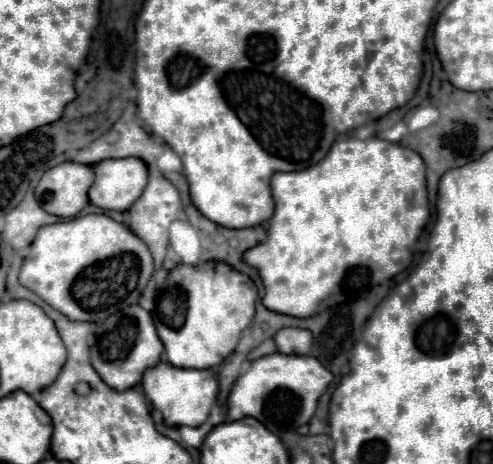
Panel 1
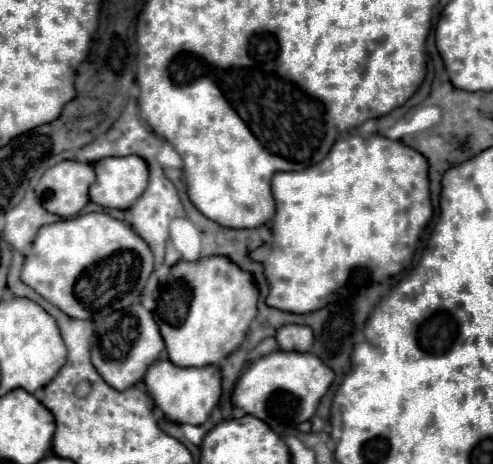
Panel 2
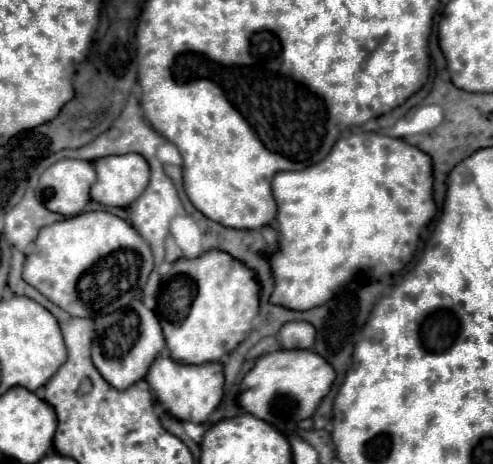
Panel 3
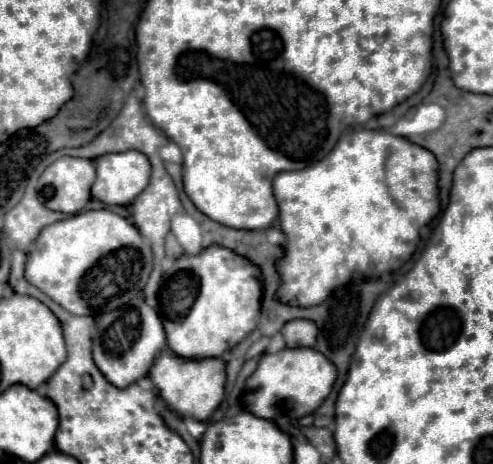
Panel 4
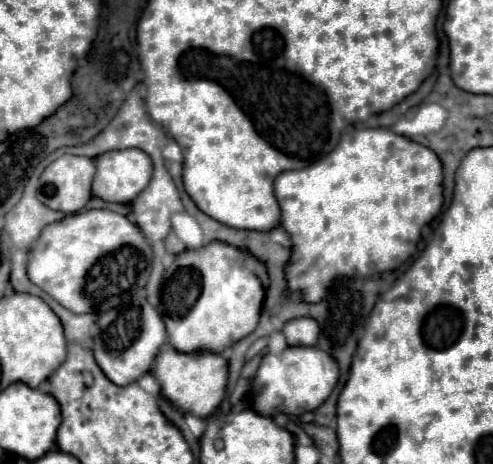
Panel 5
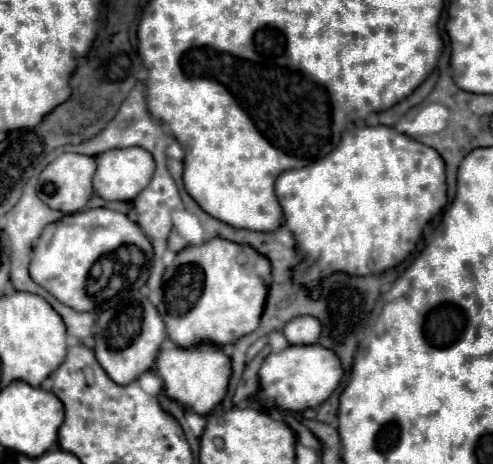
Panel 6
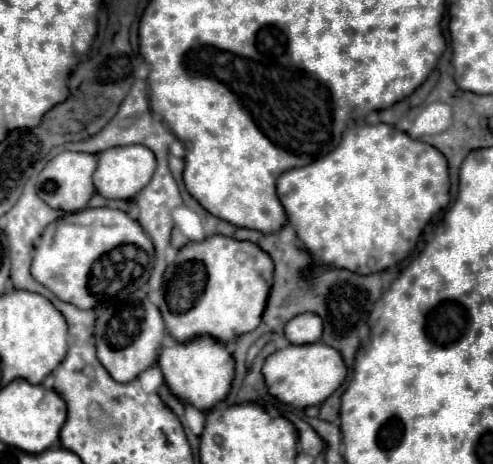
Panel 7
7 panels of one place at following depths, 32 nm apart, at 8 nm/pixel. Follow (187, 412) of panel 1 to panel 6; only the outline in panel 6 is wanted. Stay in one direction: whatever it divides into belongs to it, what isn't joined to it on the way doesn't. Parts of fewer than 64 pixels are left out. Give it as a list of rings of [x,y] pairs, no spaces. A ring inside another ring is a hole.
[[[176,346],[162,348],[156,358],[154,368],[164,384],[164,392],[168,398],[176,400],[182,408],[192,408],[196,414],[210,414],[224,398],[228,380],[230,380],[230,360],[220,348],[212,346],[196,346],[190,350],[182,350]]]

